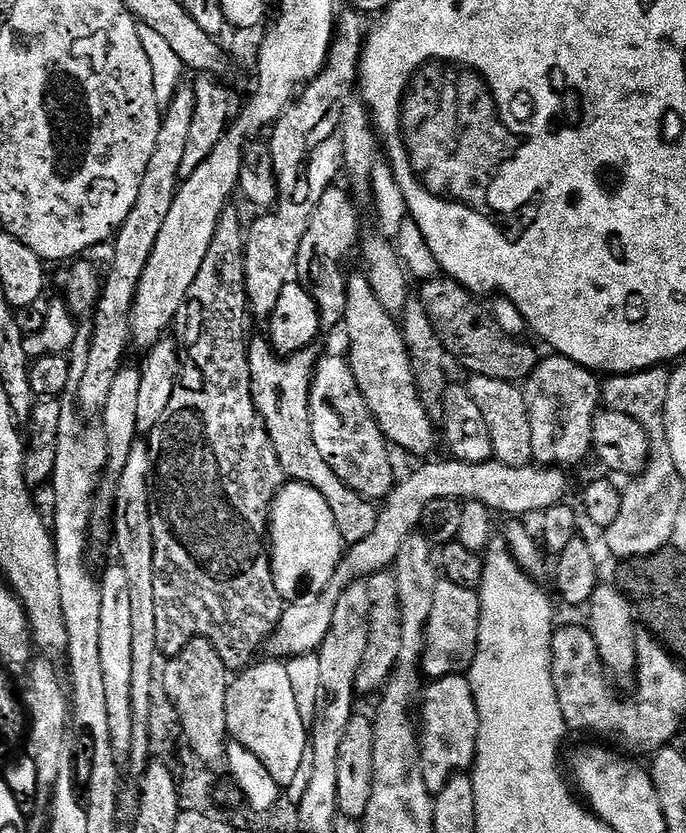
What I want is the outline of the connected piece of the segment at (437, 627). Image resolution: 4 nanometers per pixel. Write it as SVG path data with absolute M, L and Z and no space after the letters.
M451 583L445 588L446 594L441 597L438 603L436 611L432 613L432 619L430 621L430 627L426 632L426 647L422 652L422 672L428 675L428 678L432 680L441 680L444 676L459 676L461 674L467 673L468 669L472 667L474 658L476 657L476 647L480 645L480 593L475 587L465 586L460 583Z

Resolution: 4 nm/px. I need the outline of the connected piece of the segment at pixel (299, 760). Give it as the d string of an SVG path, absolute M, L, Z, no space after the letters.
M280 658L271 659L253 663L229 683L226 722L231 739L259 757L277 784L287 786L295 782L300 767L305 767L310 752L310 728L307 723L304 725L296 688L284 665L287 663Z

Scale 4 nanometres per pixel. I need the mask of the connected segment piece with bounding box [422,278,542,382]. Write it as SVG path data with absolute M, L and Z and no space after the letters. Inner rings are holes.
M451 278L433 279L431 282L425 283L423 288L422 299L429 316L437 321L442 314L441 318L448 318L448 322L454 322L454 326L458 326L458 334L462 336L462 342L460 342L462 351L459 355L461 357L466 354L476 356L467 361L473 373L496 377L505 382L524 382L531 377L536 365L542 359L541 353L536 353L534 345L527 344L526 341L519 340L516 336L511 336L488 313L488 308L480 301L483 299L479 295L469 292L464 285ZM480 348L484 348L484 350L480 352Z

